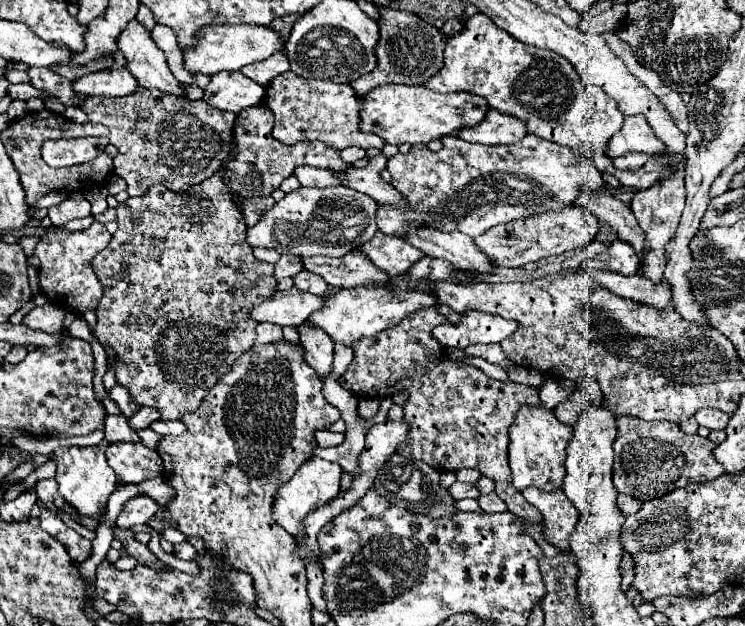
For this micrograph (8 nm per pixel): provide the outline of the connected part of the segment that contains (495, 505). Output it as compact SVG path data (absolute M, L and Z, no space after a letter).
M489 493L489 495L481 495L479 499L479 505L485 513L505 513L509 511L507 509L507 503L497 495L497 493Z

